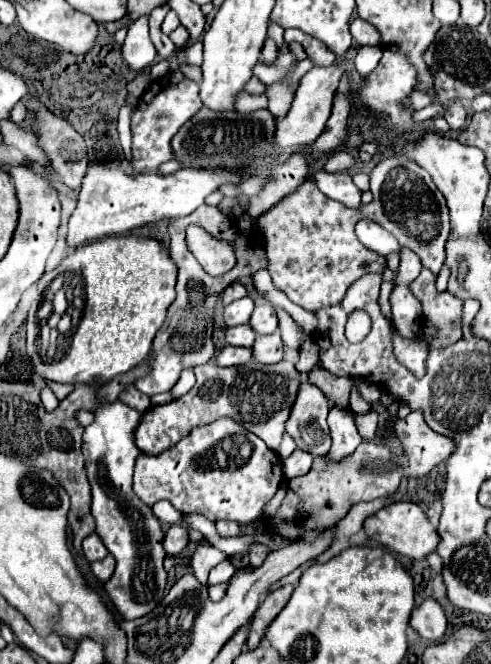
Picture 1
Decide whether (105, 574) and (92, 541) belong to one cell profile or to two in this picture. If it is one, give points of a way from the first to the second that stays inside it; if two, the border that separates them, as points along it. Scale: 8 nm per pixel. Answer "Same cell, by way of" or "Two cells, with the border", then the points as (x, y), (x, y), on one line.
Two cells, with the border (90, 564), (92, 564), (94, 561), (103, 559), (106, 555), (109, 554)

